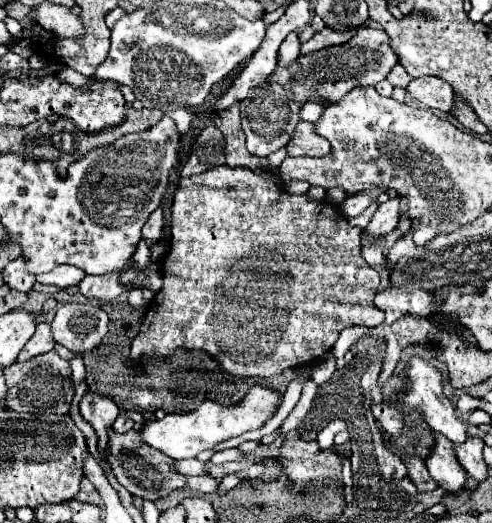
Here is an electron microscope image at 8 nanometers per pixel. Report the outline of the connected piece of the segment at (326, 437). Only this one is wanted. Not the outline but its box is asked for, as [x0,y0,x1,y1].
[318,419,346,449]

